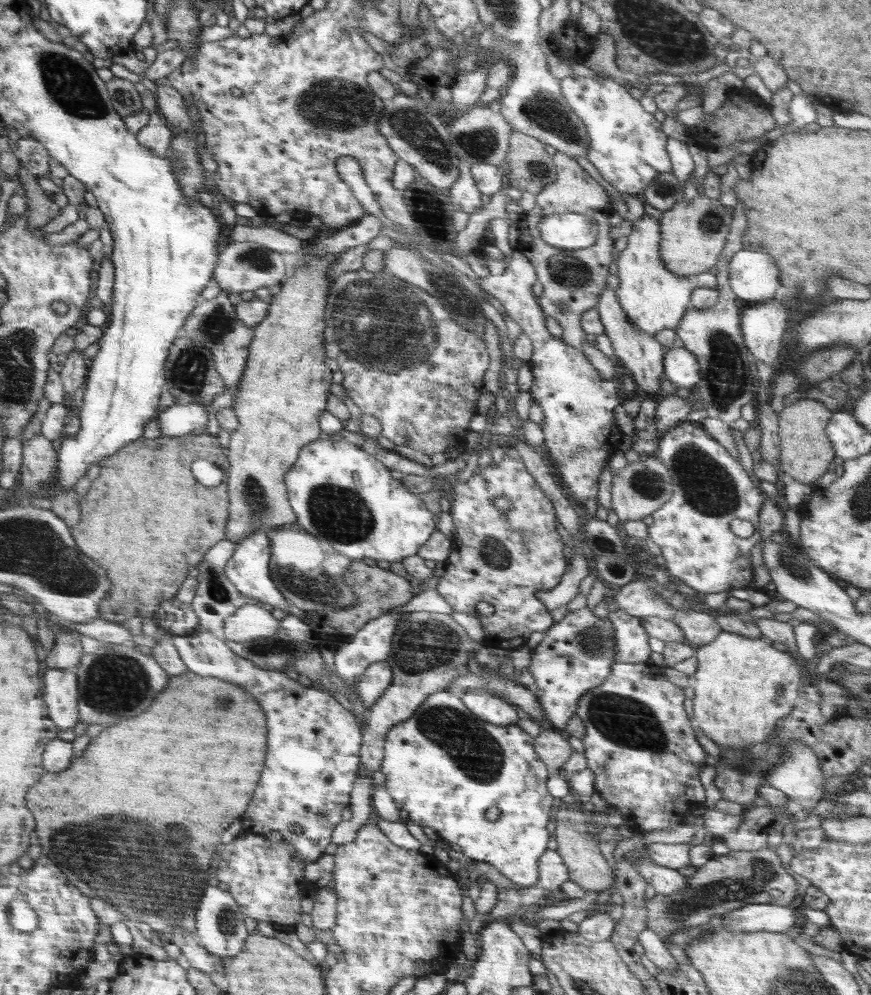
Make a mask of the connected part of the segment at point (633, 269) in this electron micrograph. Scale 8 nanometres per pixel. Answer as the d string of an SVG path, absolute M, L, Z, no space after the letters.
M644 214L632 224L632 232L627 236L627 247L616 261L619 285L615 289L619 303L627 319L654 336L664 328L674 329L689 309L693 290L700 287L717 288L716 277L709 271L697 275L682 276L670 272L660 256L661 226L659 220Z

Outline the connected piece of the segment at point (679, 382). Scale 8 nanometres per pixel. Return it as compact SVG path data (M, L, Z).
M682 345L666 351L663 369L666 378L678 387L693 388L701 379L700 367L695 354Z

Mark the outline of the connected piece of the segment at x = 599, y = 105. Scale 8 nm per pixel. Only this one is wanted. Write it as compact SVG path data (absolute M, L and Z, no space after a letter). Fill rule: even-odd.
M571 75L559 81L564 100L568 106L574 110L587 130L587 158L596 170L600 172L606 182L609 182L622 194L637 196L644 193L644 190L658 174L670 172L672 170L666 147L667 136L662 131L661 122L658 122L652 114L643 110L640 101L633 96L616 80L609 78L591 79L590 77L576 77Z

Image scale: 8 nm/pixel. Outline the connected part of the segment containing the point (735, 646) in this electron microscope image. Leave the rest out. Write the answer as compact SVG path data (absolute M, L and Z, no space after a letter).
M721 630L714 640L696 647L694 657L698 666L691 683L695 693L693 722L720 747L747 749L769 738L776 722L792 712L802 691L801 663L788 652L774 649L772 641L764 637L750 638Z

